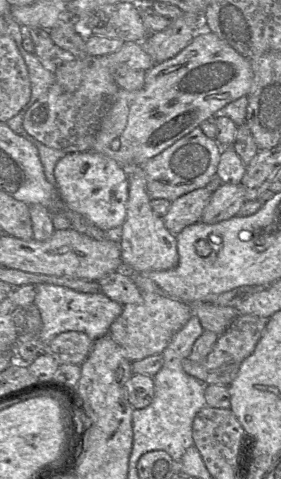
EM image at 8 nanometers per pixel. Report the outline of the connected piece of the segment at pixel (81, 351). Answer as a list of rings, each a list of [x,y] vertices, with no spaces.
[[[66,331],[48,344],[48,351],[60,364],[81,365],[90,354],[94,341],[83,332]]]

